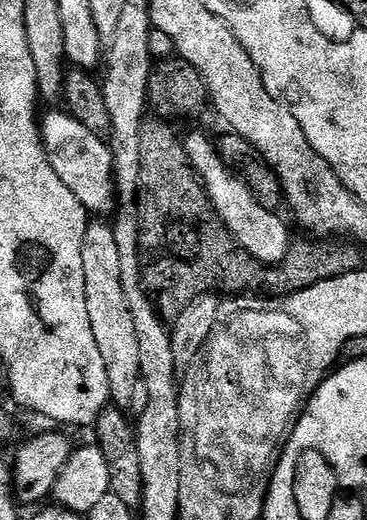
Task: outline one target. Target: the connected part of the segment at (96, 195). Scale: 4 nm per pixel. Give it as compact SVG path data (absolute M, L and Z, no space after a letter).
M65 111L50 112L41 117L40 131L42 145L46 151L52 170L56 170L56 178L80 198L87 213L113 213L116 208L116 189L114 187L114 159L110 153L110 145L99 133L88 130L88 126L80 126Z

